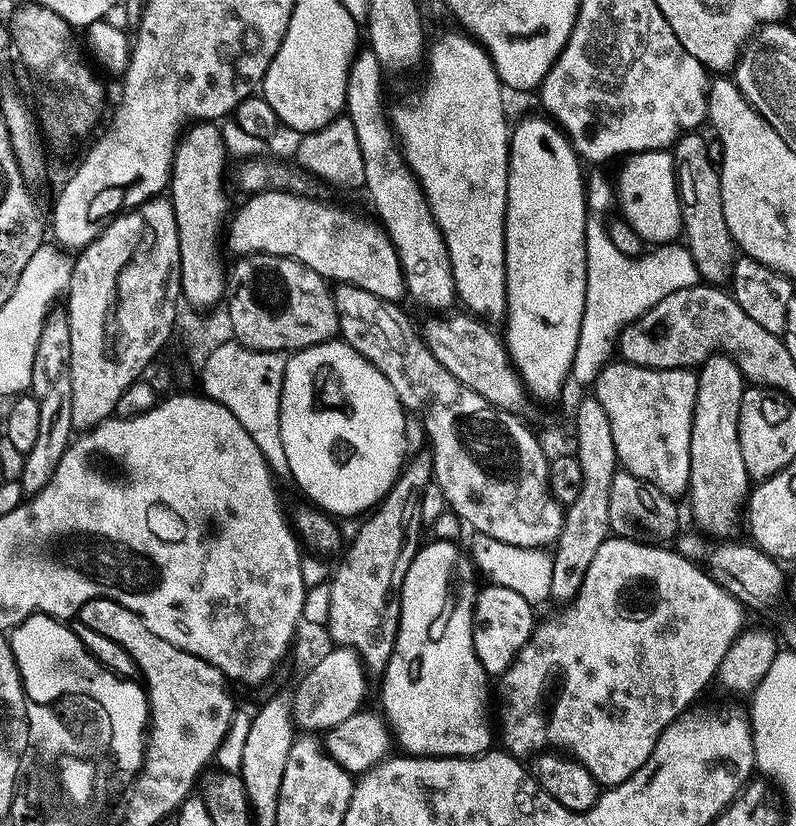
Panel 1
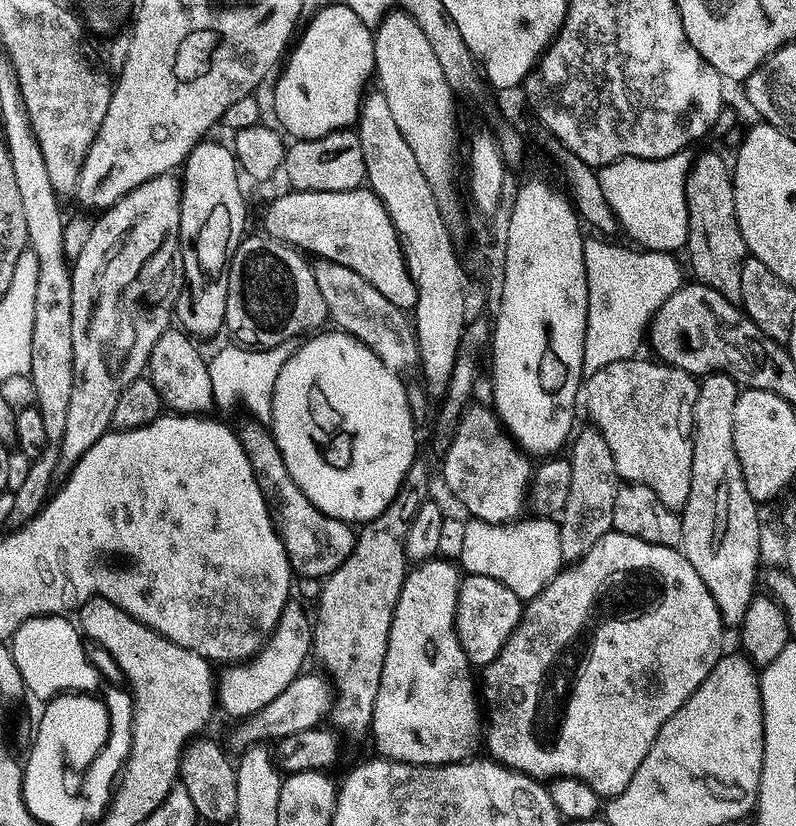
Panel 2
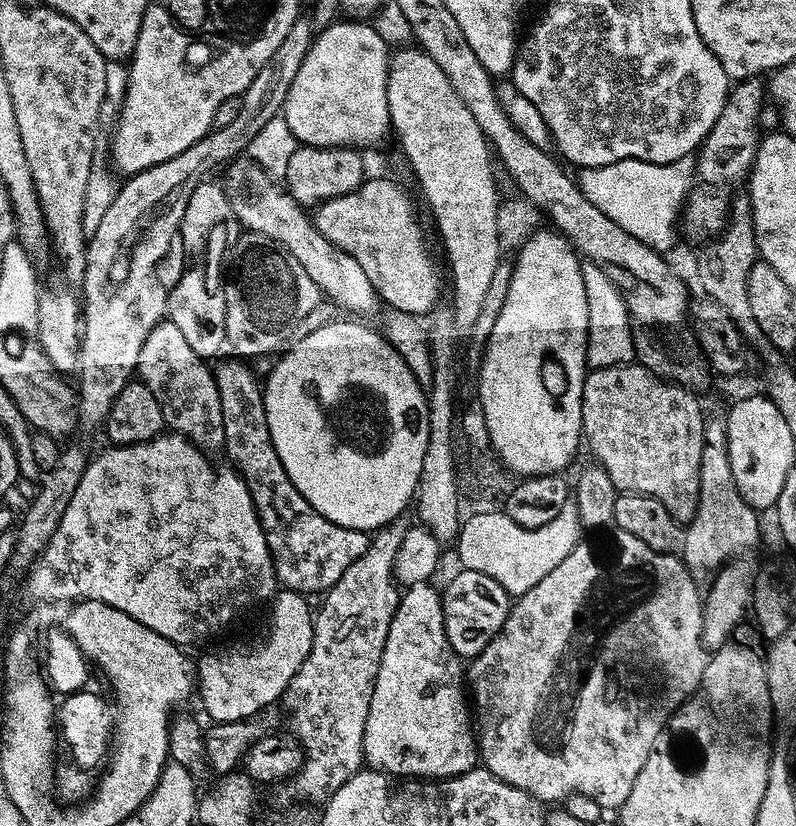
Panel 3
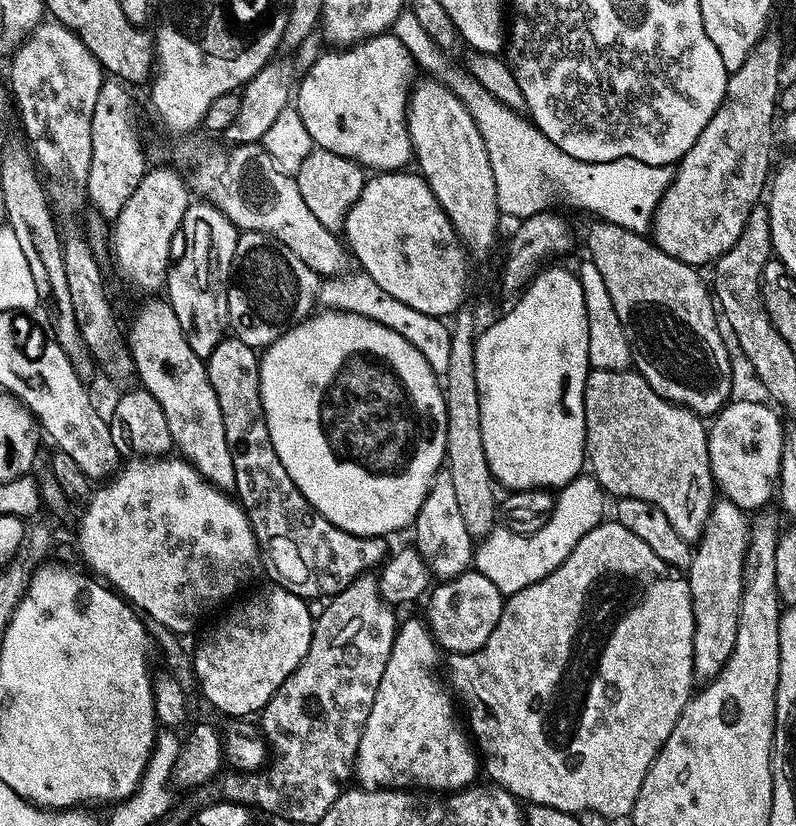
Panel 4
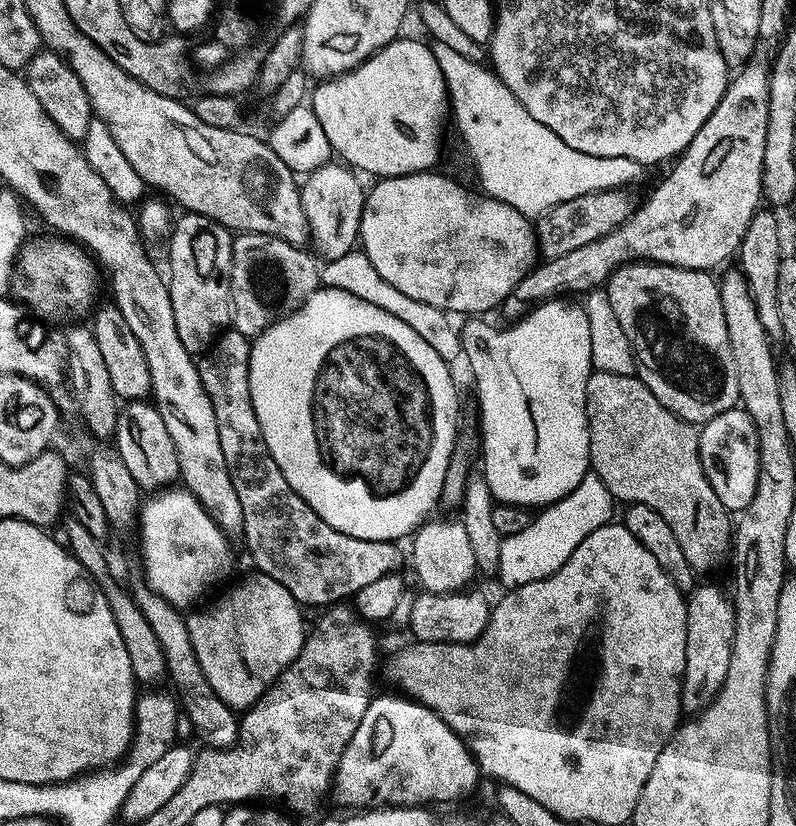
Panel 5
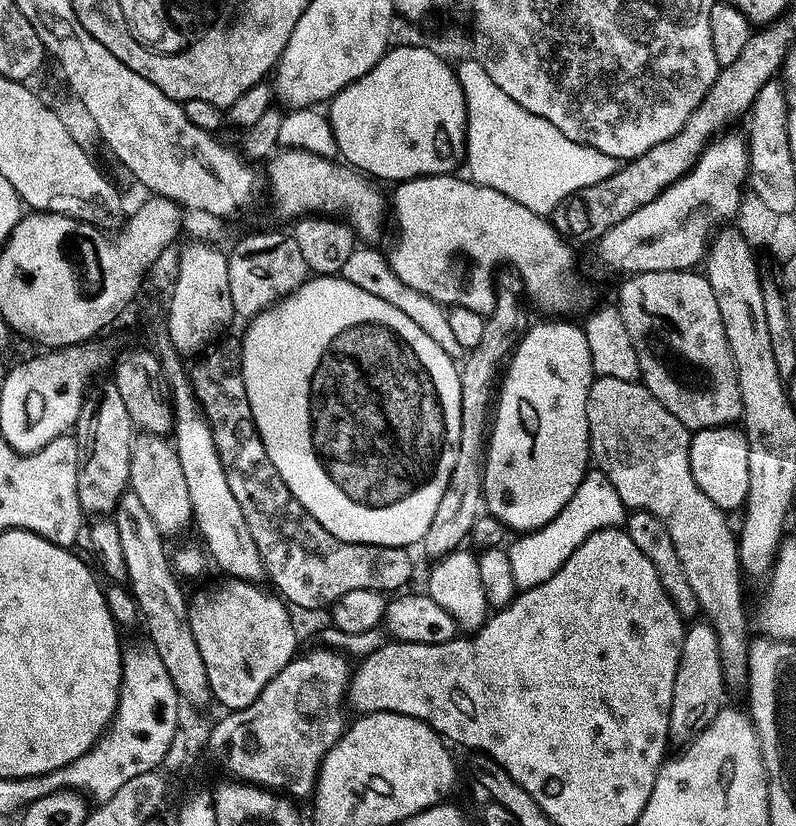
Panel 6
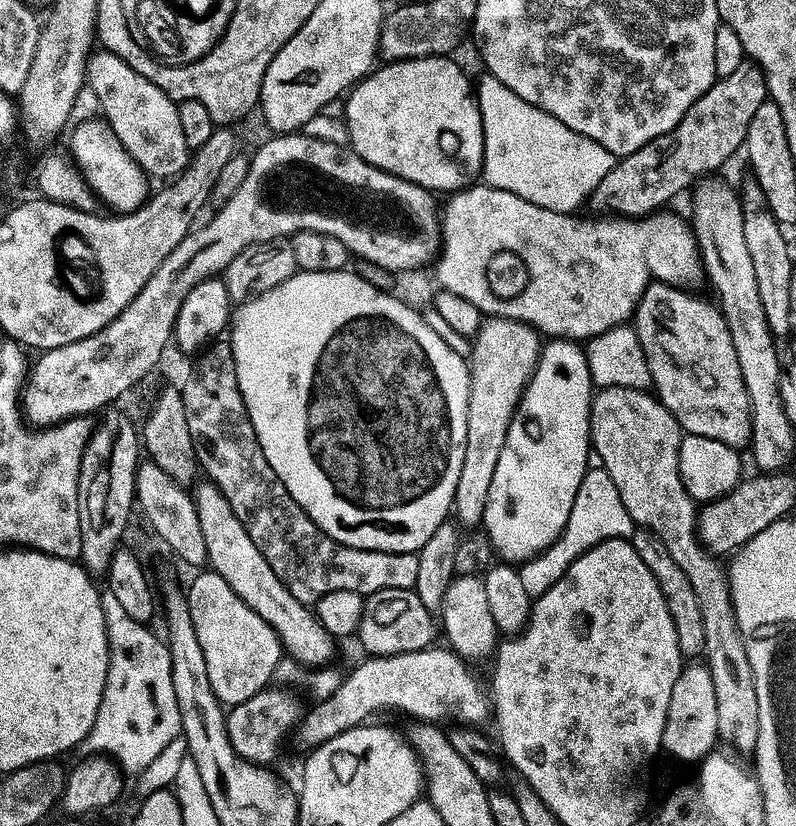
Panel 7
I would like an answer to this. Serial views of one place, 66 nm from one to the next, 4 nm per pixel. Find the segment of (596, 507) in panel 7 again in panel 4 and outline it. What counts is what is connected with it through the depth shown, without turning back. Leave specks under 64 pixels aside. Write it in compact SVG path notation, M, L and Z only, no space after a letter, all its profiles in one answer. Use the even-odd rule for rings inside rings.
M591 479L573 480L559 493L555 501L555 511L545 519L543 527L528 536L512 533L505 526L496 526L488 536L479 541L475 549L475 571L490 578L490 582L498 586L498 590L505 598L516 596L522 590L542 582L568 561L578 542L582 542L588 531L596 527L598 520L597 517L592 517L592 504L588 499L595 497L597 492L591 486Z

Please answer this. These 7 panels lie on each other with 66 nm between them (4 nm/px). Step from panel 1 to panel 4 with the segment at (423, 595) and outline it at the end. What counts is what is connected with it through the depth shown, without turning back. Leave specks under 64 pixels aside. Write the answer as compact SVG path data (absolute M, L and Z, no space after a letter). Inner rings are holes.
M408 620L399 625L386 674L378 686L374 710L364 727L355 775L359 777L367 772L376 772L380 780L413 780L417 789L431 790L436 794L451 794L477 783L478 752L461 717L460 720L456 717L457 705L453 697L446 696L443 686L432 678L432 667L439 662L442 652L433 629L425 624L420 620Z

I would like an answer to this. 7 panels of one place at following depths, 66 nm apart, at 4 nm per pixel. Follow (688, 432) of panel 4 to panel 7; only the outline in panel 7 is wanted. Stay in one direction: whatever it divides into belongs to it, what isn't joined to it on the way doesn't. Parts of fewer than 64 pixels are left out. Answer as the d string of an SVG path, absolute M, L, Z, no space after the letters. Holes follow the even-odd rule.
M605 388L595 393L592 401L592 447L595 455L600 455L600 460L604 463L603 471L612 486L615 495L624 503L624 508L628 511L628 516L634 523L640 524L641 529L654 533L657 538L666 546L666 550L670 550L670 558L674 558L674 562L678 562L678 566L682 566L682 570L686 574L686 578L690 578L690 586L694 586L694 594L698 594L698 603L702 606L702 618L706 622L706 663L714 678L714 690L718 692L718 730L720 731L720 739L726 745L737 748L740 752L755 753L758 746L758 690L754 682L754 670L750 666L750 658L746 654L746 644L742 638L742 634L738 630L738 622L733 610L732 587L728 584L728 574L723 564L717 557L705 548L704 543L700 540L698 531L698 505L695 500L690 498L690 494L686 490L686 486L682 482L682 474L680 473L680 447L684 441L686 433L681 428L680 423L674 418L674 414L670 414L670 410L666 410L666 406L661 404L655 395L649 394L647 391L638 388Z

